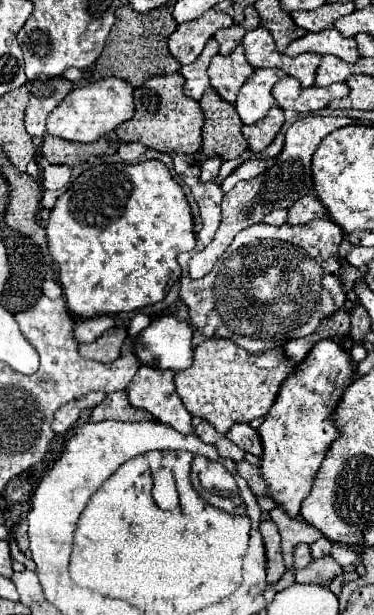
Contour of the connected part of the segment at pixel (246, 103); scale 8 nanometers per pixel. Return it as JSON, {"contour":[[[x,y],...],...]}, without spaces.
{"contour":[[[257,68],[251,74],[251,78],[241,86],[235,102],[243,124],[255,124],[257,120],[265,118],[269,108],[275,106],[271,88],[285,76],[287,74],[283,74],[279,68]]]}

